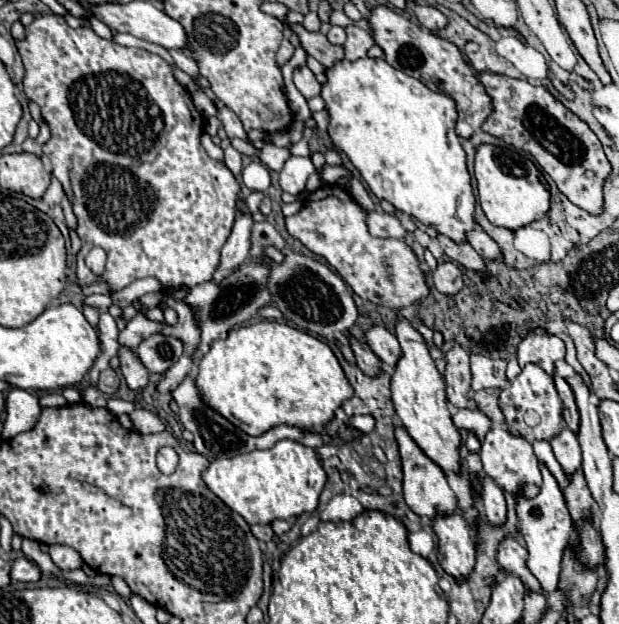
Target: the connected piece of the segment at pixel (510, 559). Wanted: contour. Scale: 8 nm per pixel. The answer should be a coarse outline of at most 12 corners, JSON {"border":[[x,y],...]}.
{"border":[[516,538],[498,548],[504,570],[518,574],[532,592],[542,592],[526,568],[526,548]]}

